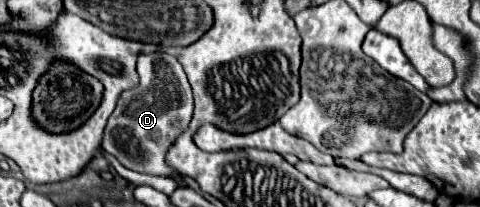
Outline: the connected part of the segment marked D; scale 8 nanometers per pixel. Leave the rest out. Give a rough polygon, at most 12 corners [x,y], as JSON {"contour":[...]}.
{"contour":[[141,54],[103,150],[155,176],[193,114],[177,58]]}

